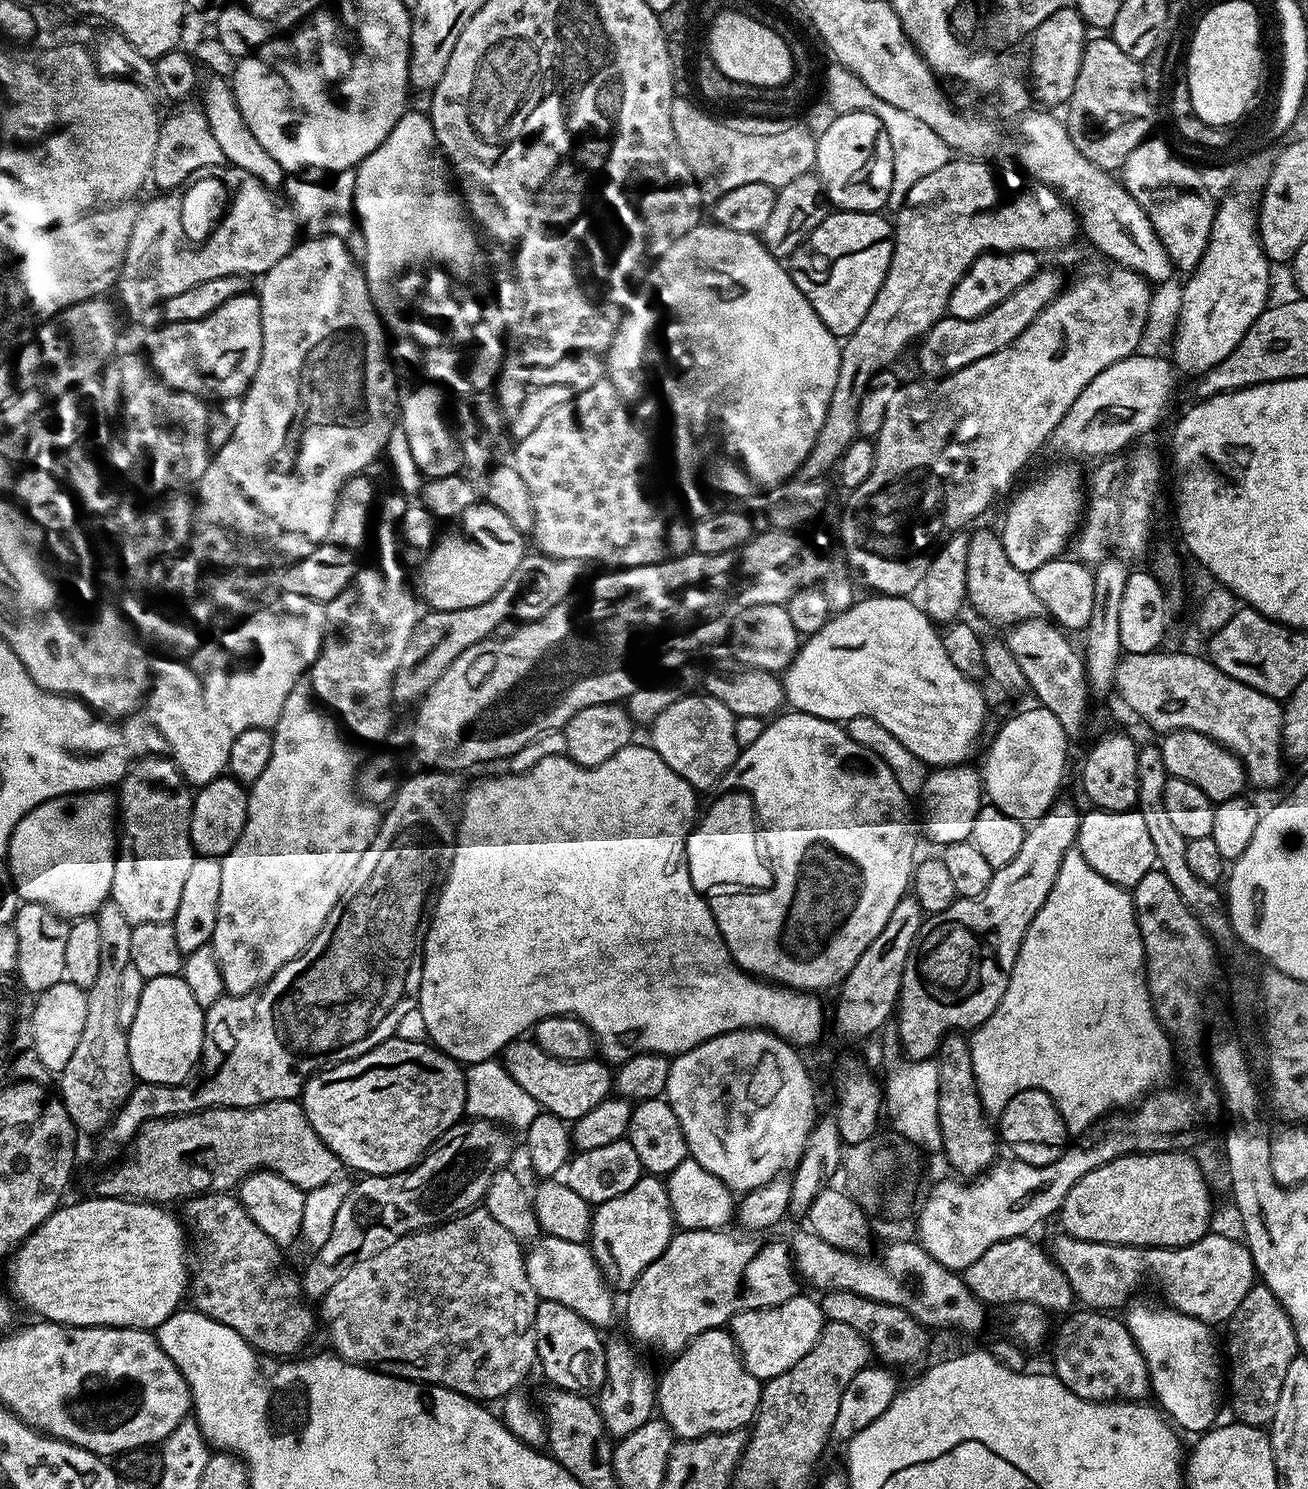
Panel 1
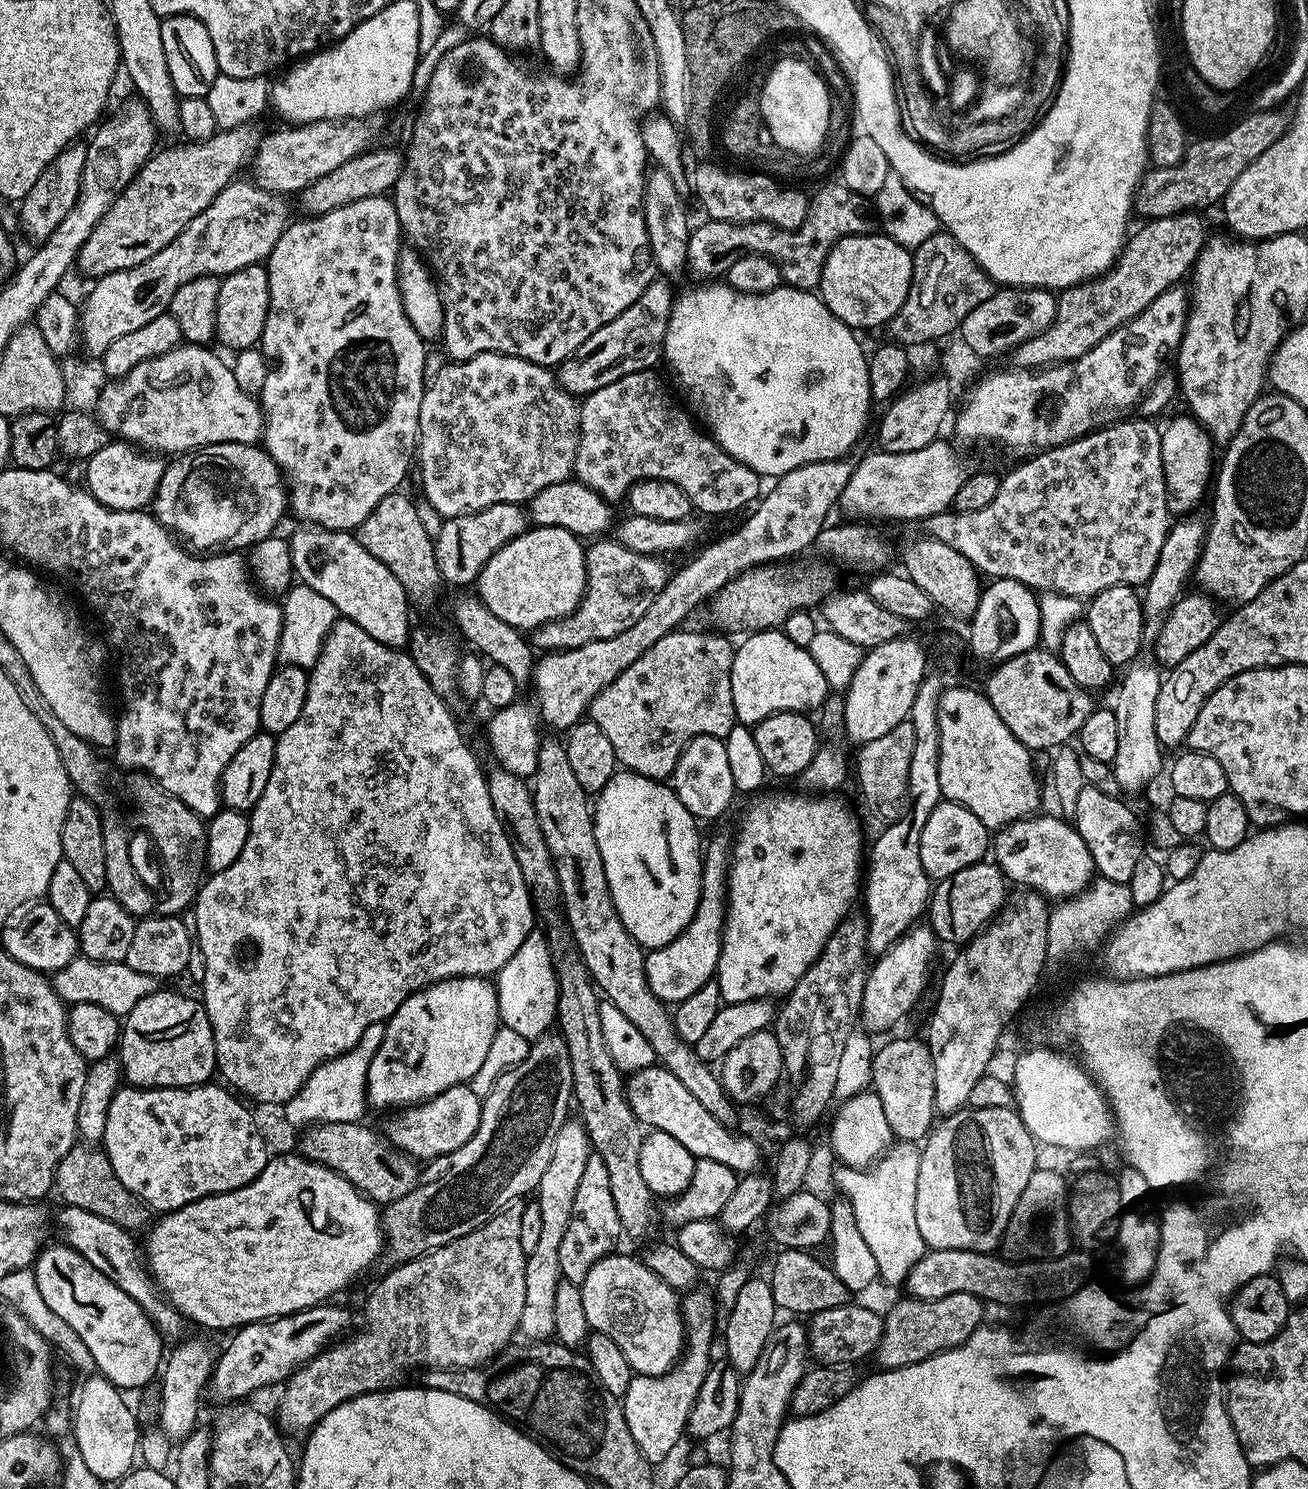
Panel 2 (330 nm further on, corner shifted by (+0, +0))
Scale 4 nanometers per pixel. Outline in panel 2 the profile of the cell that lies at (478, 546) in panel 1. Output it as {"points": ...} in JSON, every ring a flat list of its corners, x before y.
{"points":[[529,527,518,538,506,542,490,562,482,570,482,574,474,585,480,600,488,609,498,614,502,622,521,630,531,630,540,624,551,620,557,620,563,616,569,616,580,605,581,598,588,585,588,571,586,570,586,558,584,557,585,545,581,537,576,536,570,530,561,528,537,528]]}

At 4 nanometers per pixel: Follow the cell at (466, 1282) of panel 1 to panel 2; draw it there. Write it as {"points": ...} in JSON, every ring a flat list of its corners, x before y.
{"points":[[517,1202,503,1208,496,1216,492,1216,482,1227,475,1228,473,1232,467,1232,465,1236,454,1238,446,1246,436,1248,432,1252,427,1252,425,1256,420,1256,416,1260,405,1260,397,1263,393,1272,388,1272,376,1284,376,1289,368,1296,368,1301,364,1304,364,1325,361,1326,360,1332,353,1331,343,1338,328,1345,324,1351,319,1352,310,1362,303,1364,295,1374,289,1376,283,1385,284,1393,280,1396,280,1405,276,1408,275,1423,281,1433,288,1432,307,1433,313,1426,318,1423,323,1416,330,1414,334,1406,346,1402,355,1396,361,1396,367,1392,379,1392,387,1390,393,1386,399,1385,400,1380,407,1372,412,1372,415,1368,427,1370,430,1368,478,1368,492,1360,499,1352,513,1343,512,1335,517,1335,522,1318,522,1306,526,1302,526,1254,522,1250,522,1214,524,1213,524,1204]]}

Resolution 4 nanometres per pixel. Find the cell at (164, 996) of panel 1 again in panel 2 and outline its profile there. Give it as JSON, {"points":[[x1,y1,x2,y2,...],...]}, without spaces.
{"points":[[163,990,154,991,146,998,142,998,142,1002,138,1002,138,1006,134,1006,134,1010,130,1010,130,1014,123,1017,120,1030,120,1043,118,1045,118,1059,123,1079,129,1085,137,1088,193,1088,196,1084,209,1083,216,1072,216,1043,214,1042,214,1034,210,1026,210,1018,206,1014,203,1003,197,997,195,1000,194,997,183,996,180,992,163,992]]}

